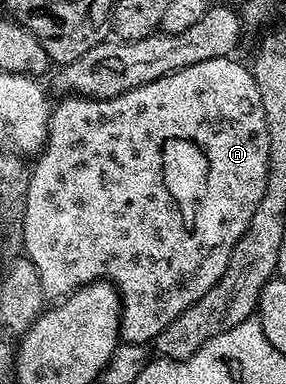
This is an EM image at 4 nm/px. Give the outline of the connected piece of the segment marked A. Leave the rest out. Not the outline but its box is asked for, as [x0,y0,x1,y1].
[23,56,269,346]

